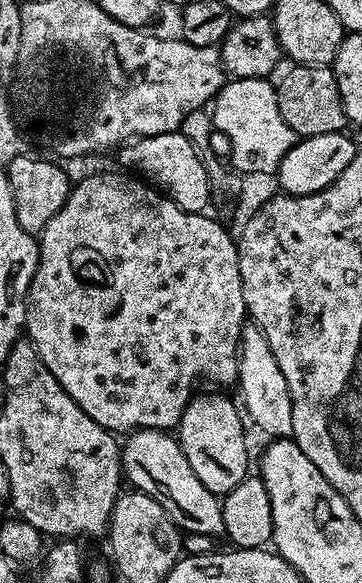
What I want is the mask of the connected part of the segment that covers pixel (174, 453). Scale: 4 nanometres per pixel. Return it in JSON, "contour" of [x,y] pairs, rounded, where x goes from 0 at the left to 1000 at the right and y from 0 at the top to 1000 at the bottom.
{"contour":[[[378,736],[345,753],[354,755],[340,755],[331,777],[340,820],[351,827],[356,822],[373,840],[425,852],[500,913],[575,916],[605,926],[619,918],[610,858],[547,825],[547,811],[525,804],[525,791],[514,791],[514,777],[503,777],[494,751],[464,739]]]}

